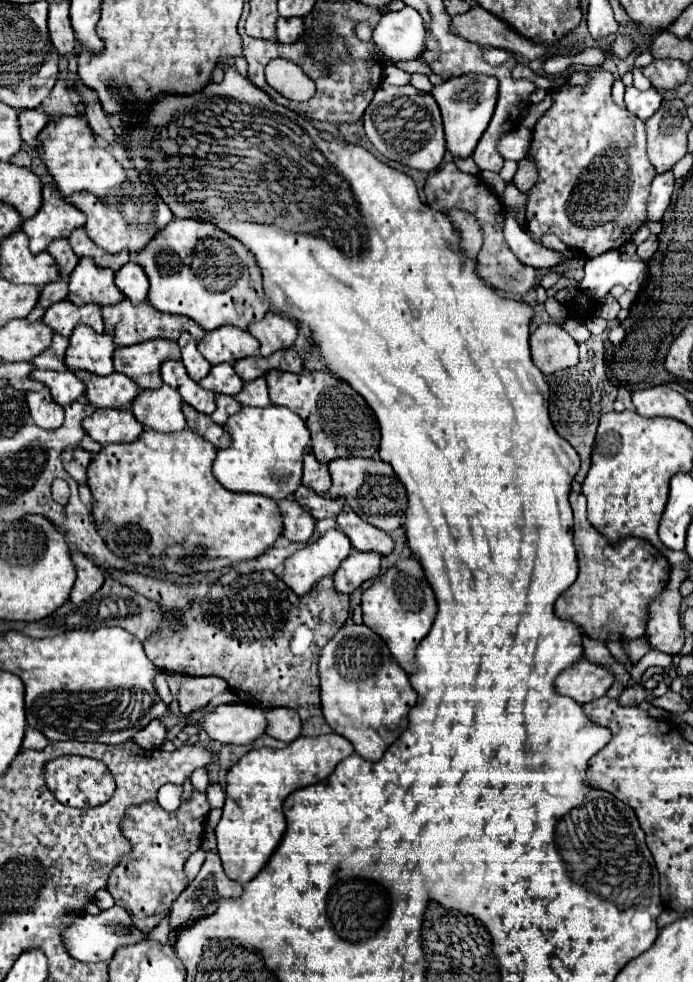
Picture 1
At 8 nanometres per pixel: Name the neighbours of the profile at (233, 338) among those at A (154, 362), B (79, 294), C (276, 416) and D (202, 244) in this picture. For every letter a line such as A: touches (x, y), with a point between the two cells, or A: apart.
A: apart
B: apart
C: apart
D: touches (227, 325)

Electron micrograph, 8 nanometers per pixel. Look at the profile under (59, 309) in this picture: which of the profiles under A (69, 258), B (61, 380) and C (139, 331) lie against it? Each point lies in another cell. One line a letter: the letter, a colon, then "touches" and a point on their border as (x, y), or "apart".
A: apart
B: apart
C: touches (102, 318)

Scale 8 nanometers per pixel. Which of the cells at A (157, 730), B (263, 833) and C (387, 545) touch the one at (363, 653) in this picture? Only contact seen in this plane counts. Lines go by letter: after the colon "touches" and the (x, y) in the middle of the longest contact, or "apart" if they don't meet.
A: apart
B: touches (346, 738)
C: apart

